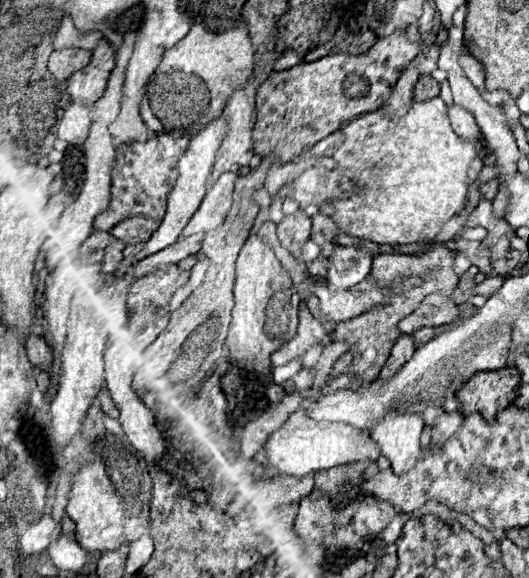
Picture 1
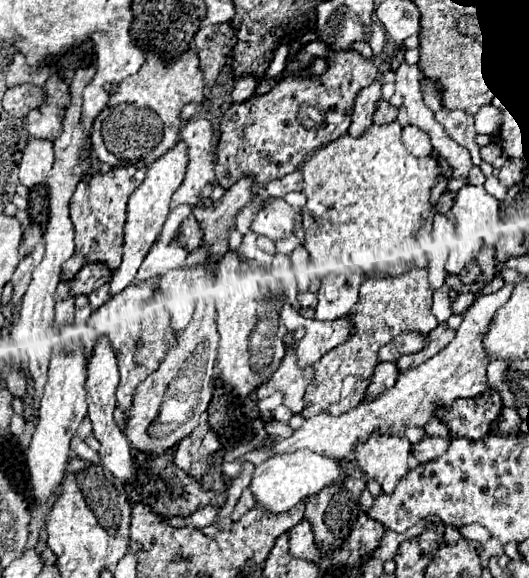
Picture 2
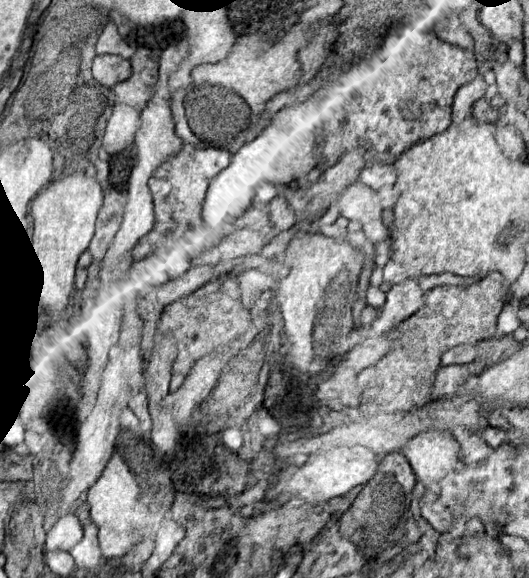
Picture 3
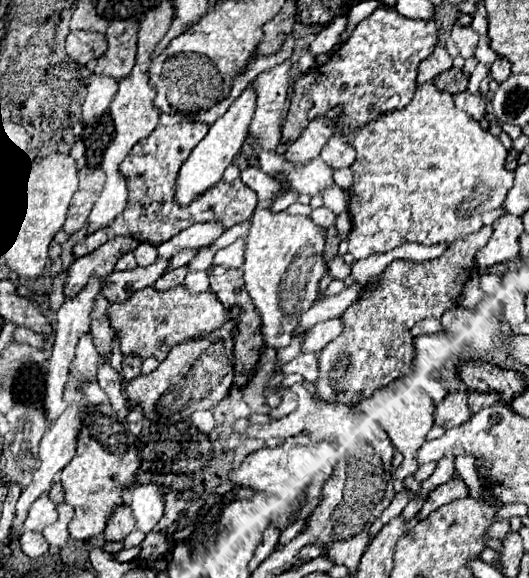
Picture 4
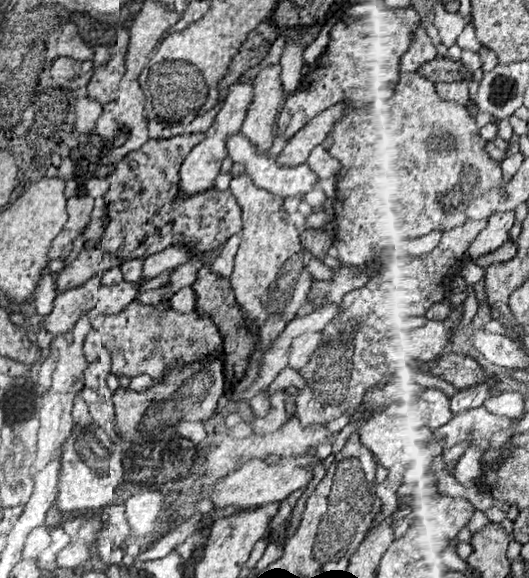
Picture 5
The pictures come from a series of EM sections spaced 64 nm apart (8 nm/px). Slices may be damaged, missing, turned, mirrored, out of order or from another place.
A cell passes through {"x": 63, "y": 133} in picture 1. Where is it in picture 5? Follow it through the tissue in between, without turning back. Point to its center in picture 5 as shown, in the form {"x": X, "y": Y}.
{"x": 89, "y": 112}

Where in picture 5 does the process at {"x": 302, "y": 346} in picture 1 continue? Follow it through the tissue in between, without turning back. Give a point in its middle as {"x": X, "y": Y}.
{"x": 289, "y": 376}

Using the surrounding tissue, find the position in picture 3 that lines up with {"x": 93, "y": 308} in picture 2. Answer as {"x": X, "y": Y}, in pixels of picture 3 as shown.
{"x": 171, "y": 273}

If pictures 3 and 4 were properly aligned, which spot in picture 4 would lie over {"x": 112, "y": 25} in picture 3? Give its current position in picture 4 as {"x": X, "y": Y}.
{"x": 86, "y": 1}

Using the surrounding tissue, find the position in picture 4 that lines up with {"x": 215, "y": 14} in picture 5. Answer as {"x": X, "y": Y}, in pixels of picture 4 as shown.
{"x": 230, "y": 5}

